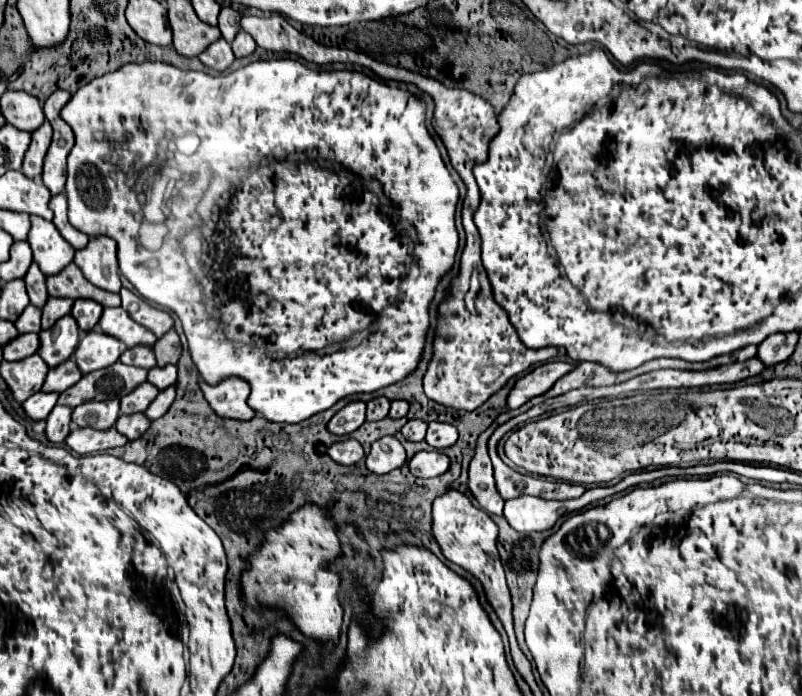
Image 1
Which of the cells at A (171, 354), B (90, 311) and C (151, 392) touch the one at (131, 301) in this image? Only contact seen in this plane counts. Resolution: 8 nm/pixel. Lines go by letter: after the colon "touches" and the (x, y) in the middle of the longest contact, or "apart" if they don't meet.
A: touches (165, 334)
B: apart
C: apart

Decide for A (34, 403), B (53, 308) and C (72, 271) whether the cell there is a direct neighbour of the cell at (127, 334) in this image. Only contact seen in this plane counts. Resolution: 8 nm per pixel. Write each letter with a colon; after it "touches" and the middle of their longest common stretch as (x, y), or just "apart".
A: apart
B: apart
C: touches (111, 307)

